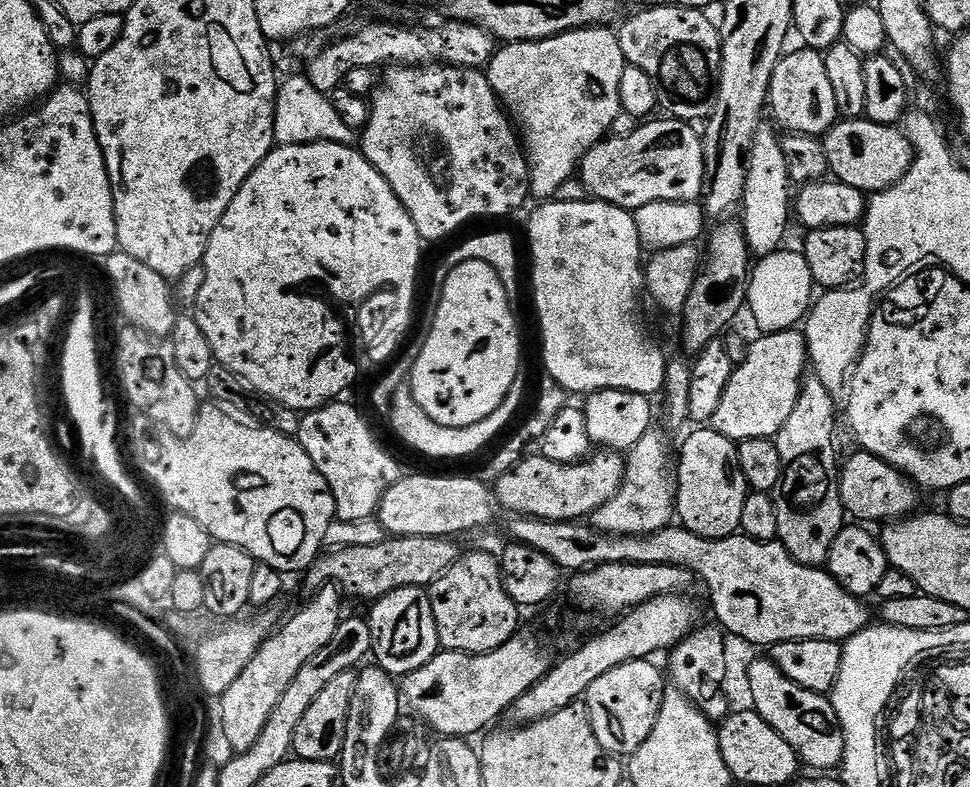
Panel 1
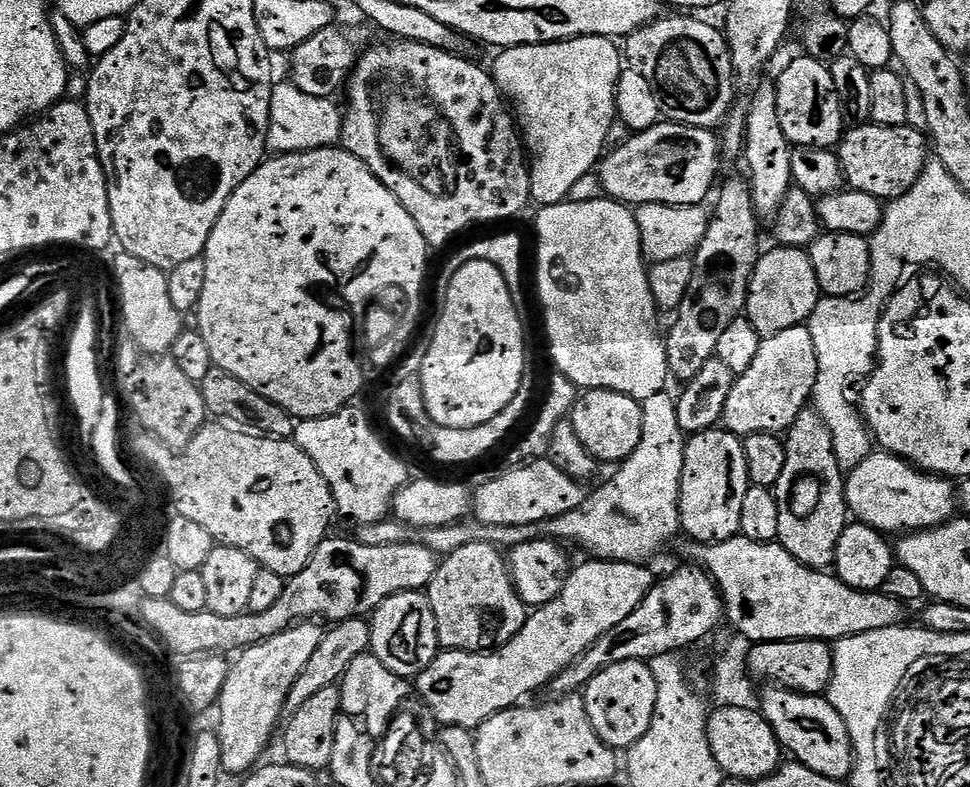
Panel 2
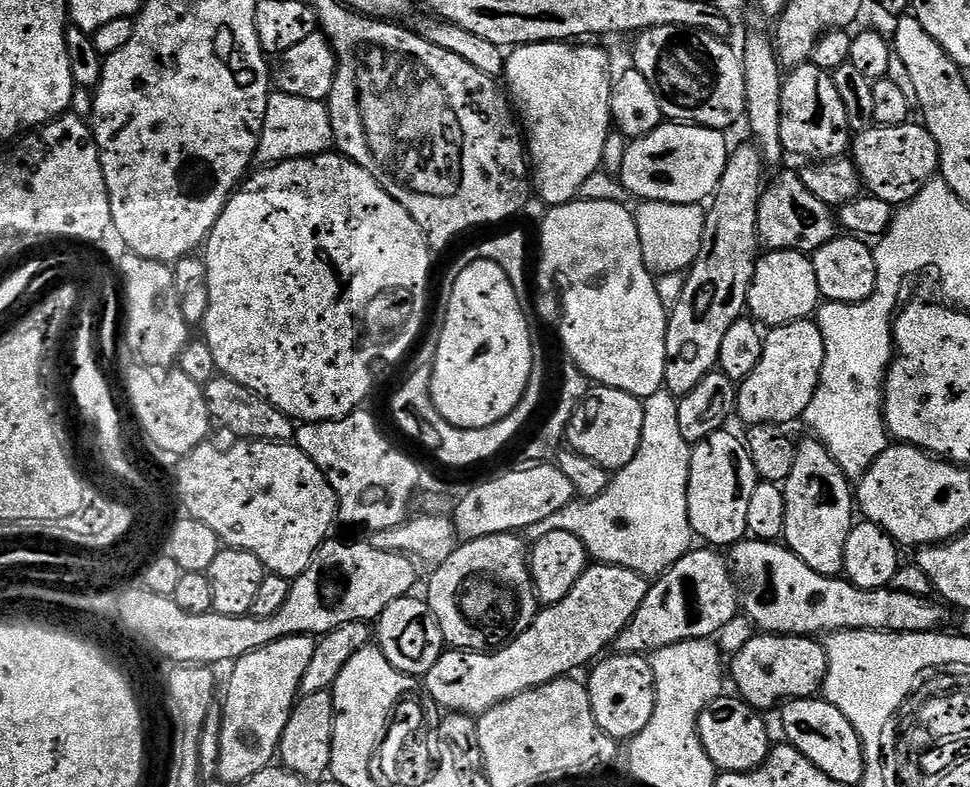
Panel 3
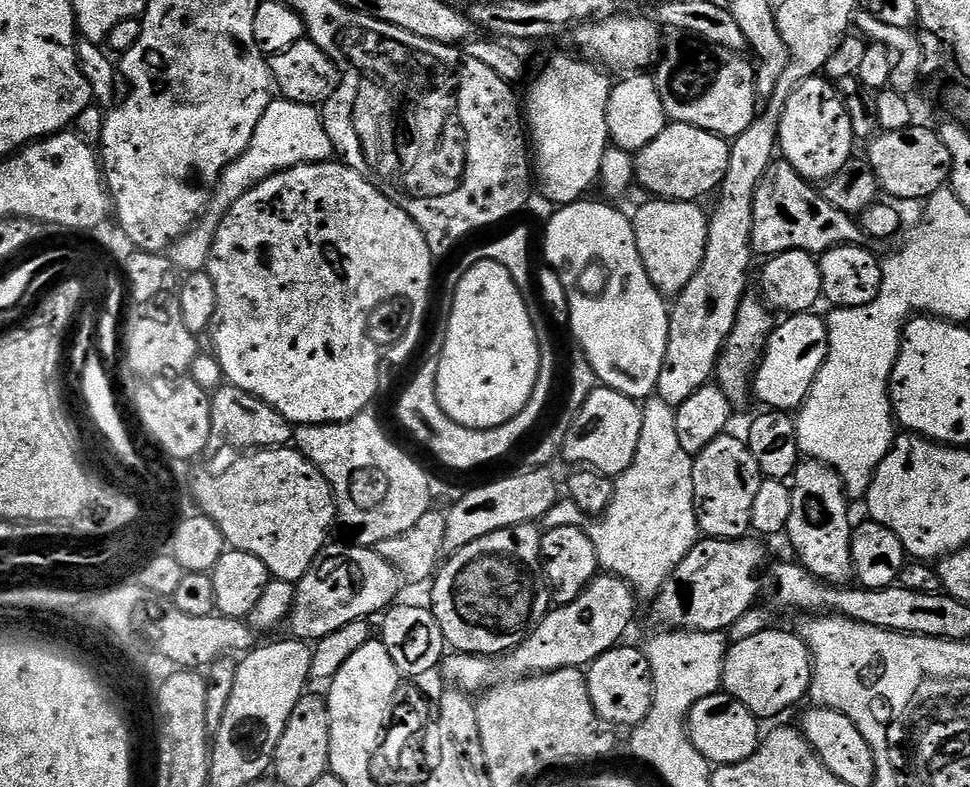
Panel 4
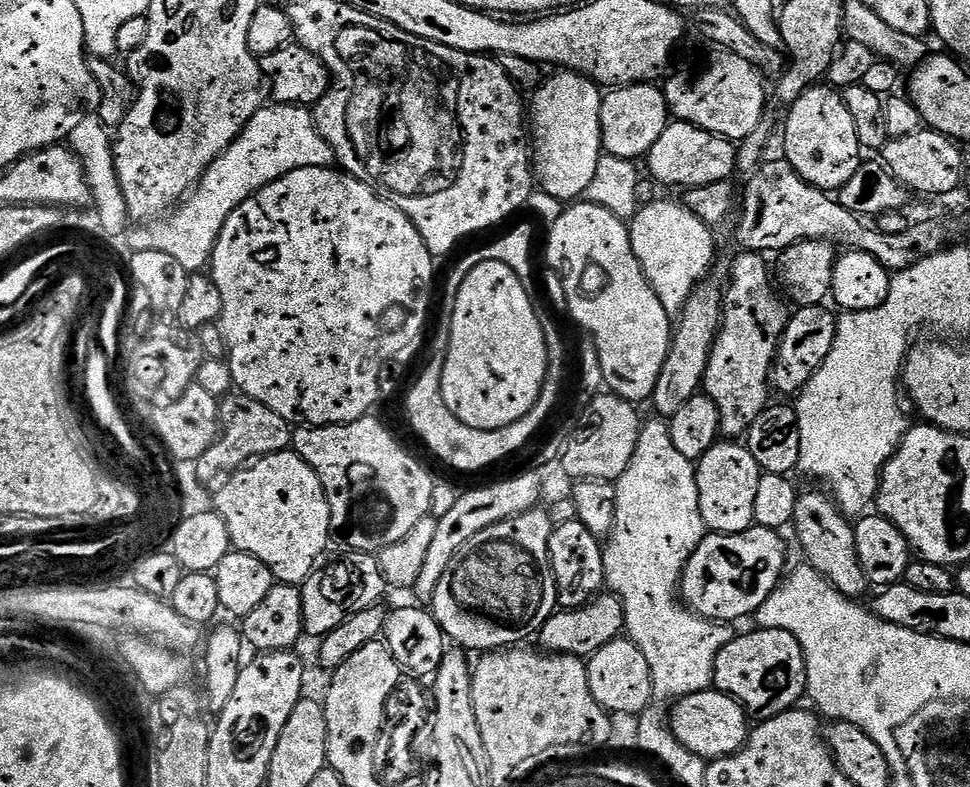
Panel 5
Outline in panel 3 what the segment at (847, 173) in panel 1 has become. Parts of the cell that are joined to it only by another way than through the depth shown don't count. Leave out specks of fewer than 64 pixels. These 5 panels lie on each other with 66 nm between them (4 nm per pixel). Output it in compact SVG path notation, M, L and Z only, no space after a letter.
M920 122L881 128L873 126L855 133L850 158L860 171L863 187L882 202L903 206L911 202L940 171L940 151L928 129Z

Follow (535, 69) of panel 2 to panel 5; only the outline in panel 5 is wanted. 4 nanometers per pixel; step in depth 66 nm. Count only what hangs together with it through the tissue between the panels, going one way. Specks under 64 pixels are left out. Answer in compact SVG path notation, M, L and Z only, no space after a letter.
M560 70L552 75L556 76L549 75L530 96L530 159L539 191L561 202L576 202L594 182L594 170L598 170L602 155L602 88L577 72Z

